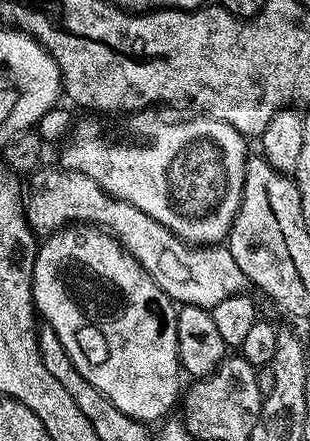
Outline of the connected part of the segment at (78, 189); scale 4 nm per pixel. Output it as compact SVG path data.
M58 166L55 168L46 167L39 167L38 171L31 172L28 176L30 188L28 184L28 195L25 197L24 207L26 221L35 233L57 232L67 222L85 222L87 225L99 224L102 227L99 229L105 230L122 245L125 251L133 254L136 262L142 264L143 270L160 286L160 290L164 290L164 294L168 294L171 300L182 306L191 304L197 308L209 310L220 302L224 302L224 298L239 295L245 289L242 287L247 287L248 281L244 270L240 270L240 266L236 266L236 258L232 258L229 247L191 246L164 226L160 226L152 218L148 218L148 214L144 214L144 210L136 210L136 206L107 194L99 184L92 182L92 178L79 172L67 172Z

